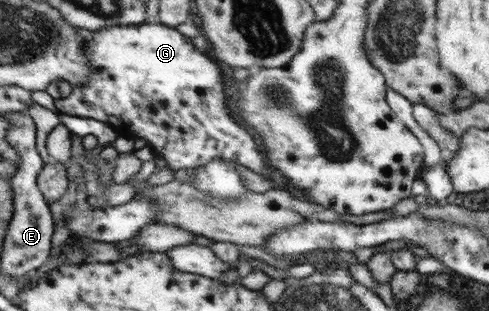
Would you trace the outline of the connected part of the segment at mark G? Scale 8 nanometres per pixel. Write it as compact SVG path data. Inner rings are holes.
M160 23L104 27L93 33L86 45L86 54L92 63L90 82L75 87L66 98L55 99L58 113L104 121L121 136L145 139L155 156L165 160L175 172L180 169L195 170L211 161L223 159L245 166L259 176L271 173L271 165L259 149L257 139L247 131L247 127L239 125L237 117L229 109L221 67L213 57L199 51L190 37Z

